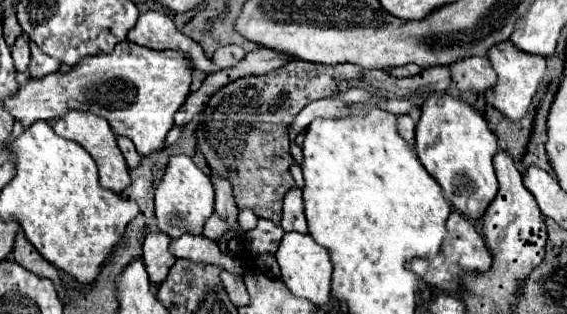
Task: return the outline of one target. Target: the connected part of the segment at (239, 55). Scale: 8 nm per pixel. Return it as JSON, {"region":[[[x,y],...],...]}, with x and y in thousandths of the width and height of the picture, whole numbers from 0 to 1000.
{"region":[[[400,143],[400,150],[390,150],[379,162],[376,201],[386,207],[390,220],[397,220],[397,213],[418,207],[429,182],[432,182],[432,162],[422,143]]]}

